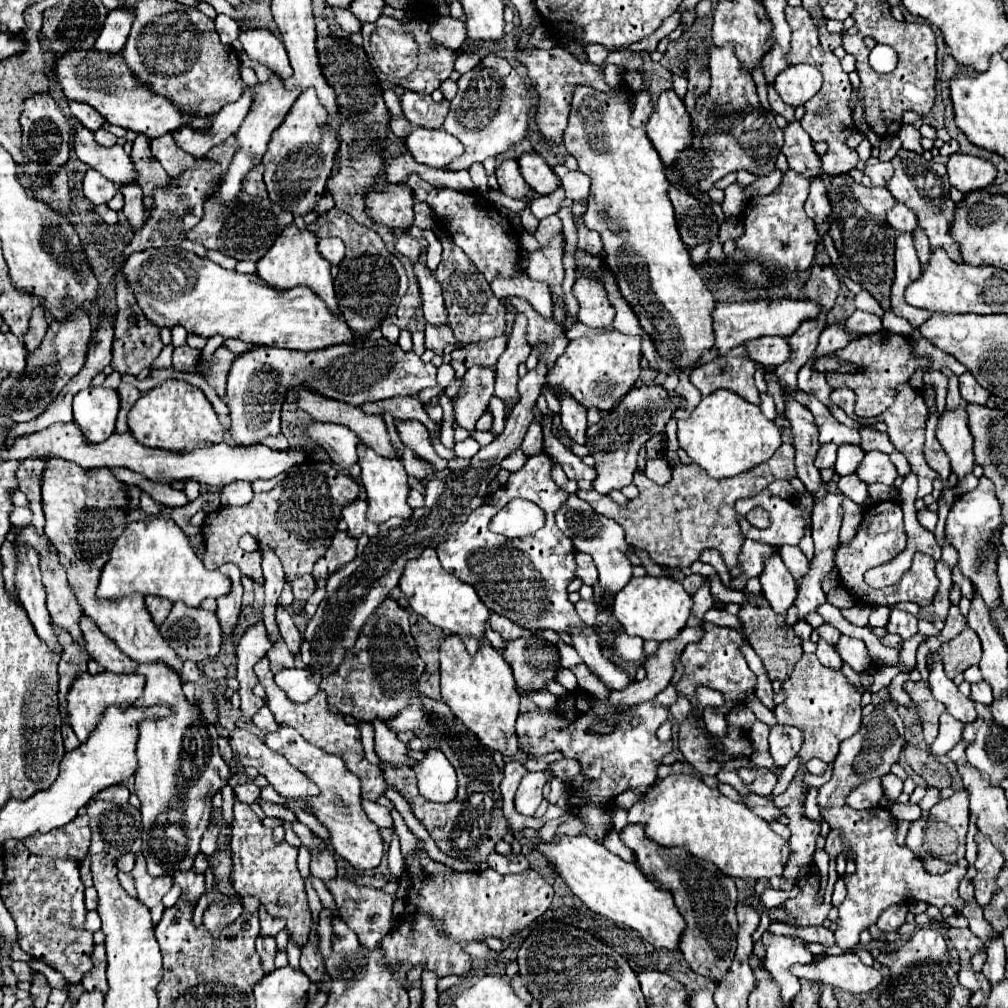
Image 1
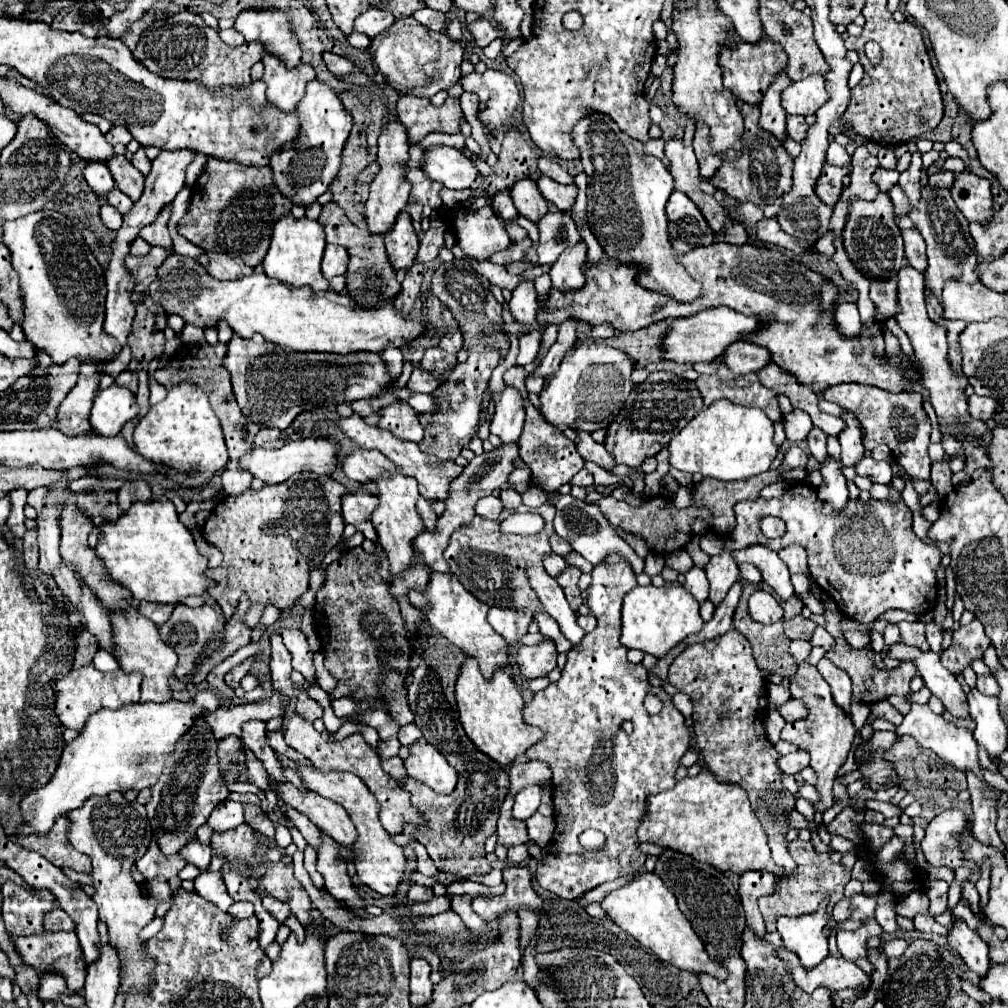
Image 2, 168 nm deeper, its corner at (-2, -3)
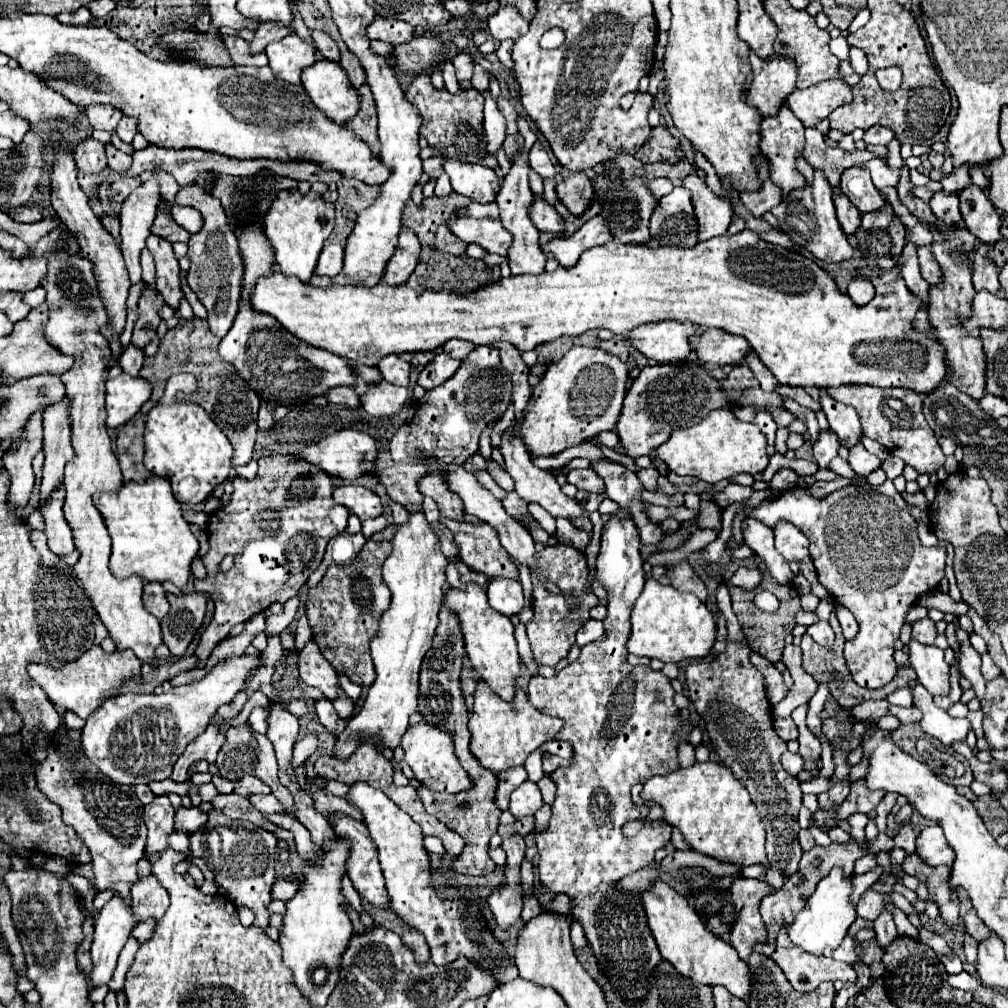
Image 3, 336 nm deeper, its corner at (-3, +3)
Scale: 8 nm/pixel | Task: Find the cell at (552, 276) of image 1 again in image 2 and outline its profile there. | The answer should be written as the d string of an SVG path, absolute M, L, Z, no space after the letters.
M554 210L540 218L538 222L540 230L540 242L538 242L538 264L554 264L558 256L574 246L580 240L580 234L576 230L576 224L570 216L564 216L564 212Z

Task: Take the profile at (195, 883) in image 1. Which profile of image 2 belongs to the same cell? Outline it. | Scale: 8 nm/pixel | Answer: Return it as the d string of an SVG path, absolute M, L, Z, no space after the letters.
M192 840L192 844L188 844L188 848L184 848L180 854L188 864L194 864L200 872L206 872L210 866L210 852L210 846L202 846L198 840Z

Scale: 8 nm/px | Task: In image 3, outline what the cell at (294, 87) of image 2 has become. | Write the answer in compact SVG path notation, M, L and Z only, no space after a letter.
M295 32L265 48L271 70L289 84L301 84L301 70L315 62L315 46L303 42Z

